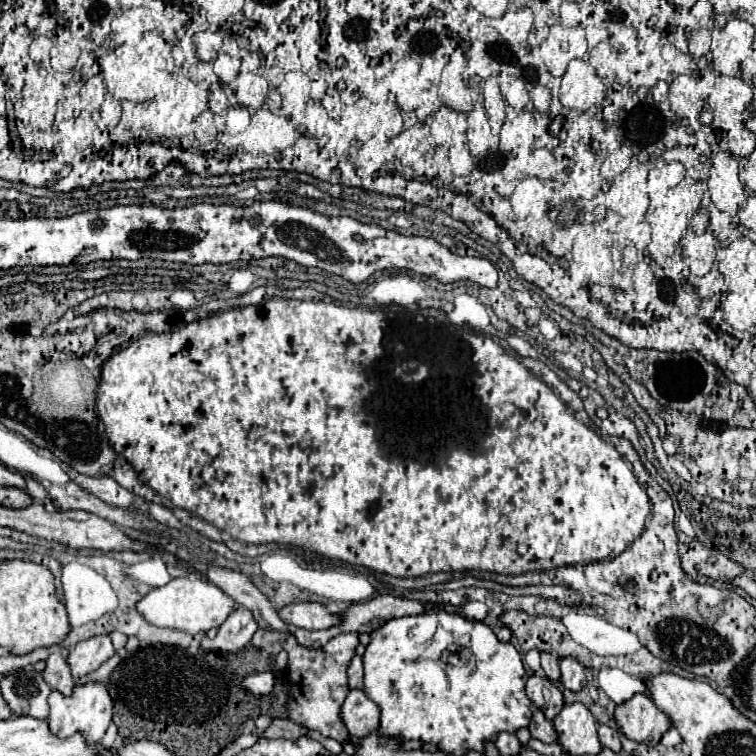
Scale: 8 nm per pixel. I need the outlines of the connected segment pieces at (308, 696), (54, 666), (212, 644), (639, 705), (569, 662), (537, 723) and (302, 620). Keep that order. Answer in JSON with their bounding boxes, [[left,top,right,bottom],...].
[[283,633,359,741],[41,645,73,695],[203,609,257,653],[615,695,671,745],[559,657,587,693],[529,709,557,743],[277,603,337,629]]

